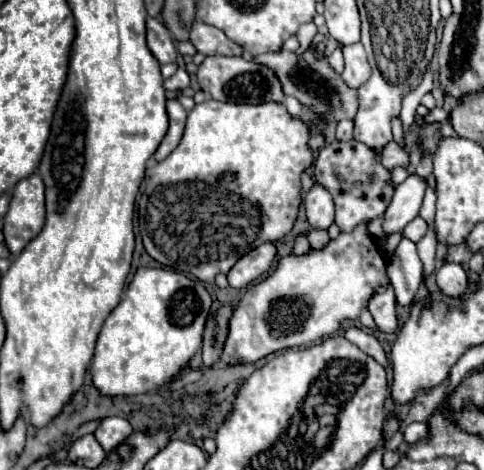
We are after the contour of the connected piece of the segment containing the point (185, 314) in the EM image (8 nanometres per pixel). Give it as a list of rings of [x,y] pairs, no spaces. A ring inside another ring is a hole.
[[[163,267],[137,269],[133,281],[127,287],[123,301],[109,313],[97,337],[95,357],[91,363],[91,377],[97,391],[107,397],[141,395],[171,383],[199,351],[203,323],[207,319],[209,309],[211,309],[211,297],[199,281]]]

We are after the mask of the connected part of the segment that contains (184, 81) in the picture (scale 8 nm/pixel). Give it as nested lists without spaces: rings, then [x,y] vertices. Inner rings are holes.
[[[177,69],[175,75],[171,75],[171,77],[163,83],[163,87],[165,87],[167,91],[183,91],[185,87],[189,87],[189,73],[187,73],[185,69]]]

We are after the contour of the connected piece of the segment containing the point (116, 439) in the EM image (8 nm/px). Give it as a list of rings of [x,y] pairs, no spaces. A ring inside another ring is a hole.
[[[105,417],[105,419],[101,419],[101,423],[99,423],[99,427],[95,429],[93,435],[105,451],[111,451],[119,443],[123,443],[131,433],[133,433],[133,429],[131,429],[127,419],[123,419],[123,417]]]

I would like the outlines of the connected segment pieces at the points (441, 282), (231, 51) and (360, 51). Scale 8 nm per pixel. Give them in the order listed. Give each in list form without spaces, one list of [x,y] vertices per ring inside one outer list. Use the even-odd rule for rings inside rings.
[[[445,263],[437,273],[437,287],[441,289],[441,293],[445,293],[447,297],[453,297],[453,299],[459,299],[465,291],[467,291],[467,273],[461,265],[457,263]]]
[[[195,23],[191,27],[191,43],[203,55],[243,55],[243,47],[227,39],[227,35],[207,23]]]
[[[361,43],[343,45],[341,51],[343,51],[343,57],[345,57],[343,79],[351,87],[361,87],[369,79],[369,75],[371,75],[371,69],[367,65],[367,55],[365,55],[363,45]]]

